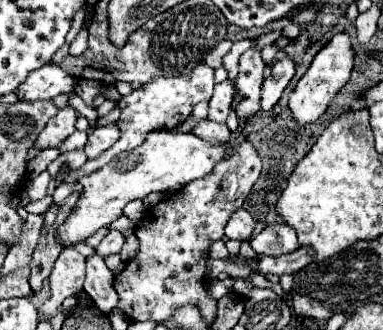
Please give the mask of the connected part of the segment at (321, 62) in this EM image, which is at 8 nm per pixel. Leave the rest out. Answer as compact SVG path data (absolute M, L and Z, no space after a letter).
M336 33L312 59L306 75L298 81L298 85L294 87L294 91L290 93L290 101L288 107L294 113L294 119L300 125L308 125L314 123L330 105L330 101L334 99L334 95L346 85L346 81L350 79L352 73L352 65L354 65L354 49L352 49L352 41L348 33Z

